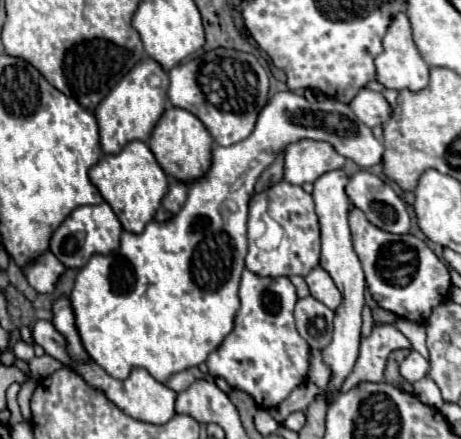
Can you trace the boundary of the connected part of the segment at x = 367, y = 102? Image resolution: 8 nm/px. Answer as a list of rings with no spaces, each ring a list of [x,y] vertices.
[[[363,88],[353,98],[349,108],[369,128],[383,126],[389,120],[389,114],[391,114],[391,106],[385,100],[385,96],[381,92],[373,92],[373,90],[367,90],[367,88]]]

